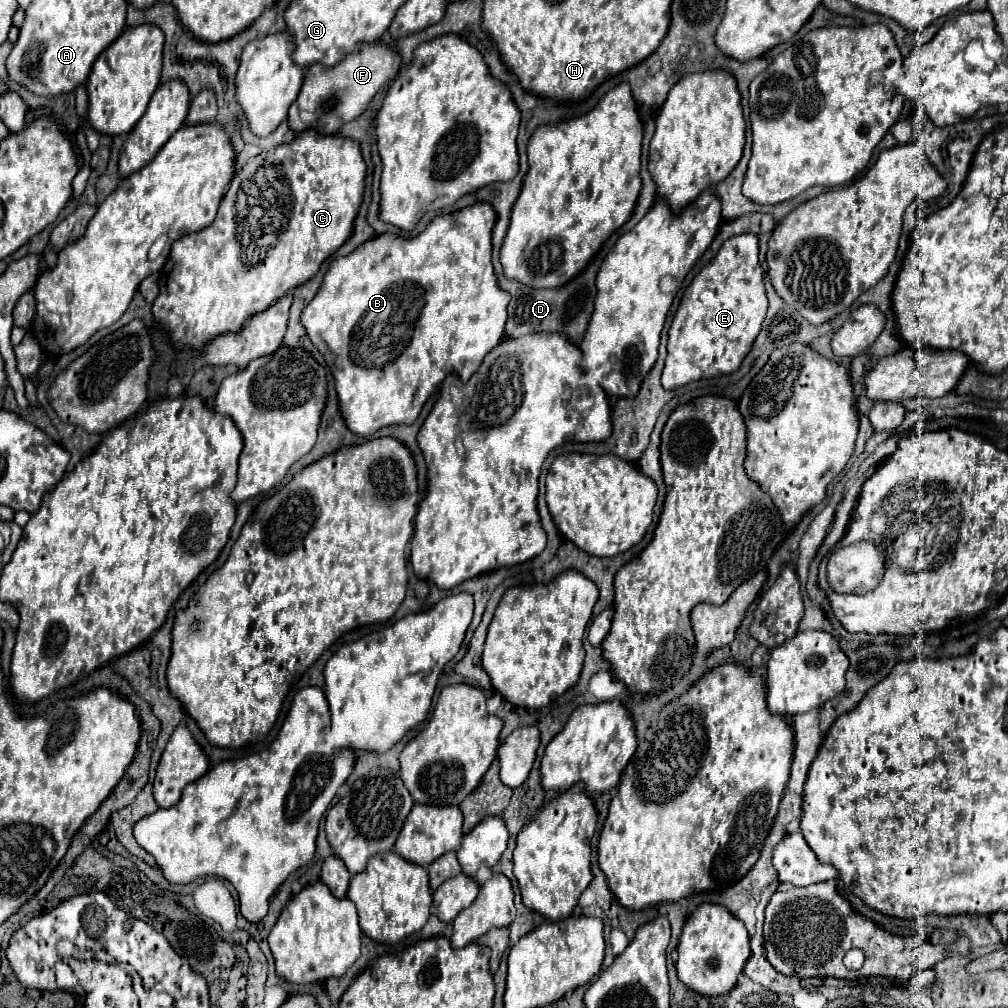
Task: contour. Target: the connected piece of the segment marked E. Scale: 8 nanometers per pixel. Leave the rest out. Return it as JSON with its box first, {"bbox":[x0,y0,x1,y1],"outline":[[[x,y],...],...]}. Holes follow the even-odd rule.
{"bbox":[662,235,768,389],"outline":[[[738,235],[728,239],[682,295],[668,333],[668,357],[662,373],[664,387],[676,389],[704,377],[734,373],[740,367],[758,337],[766,315],[768,299],[762,279],[764,271],[758,263],[758,237]],[[732,287],[734,293],[730,293]],[[716,289],[722,291],[722,295],[700,295]]]}

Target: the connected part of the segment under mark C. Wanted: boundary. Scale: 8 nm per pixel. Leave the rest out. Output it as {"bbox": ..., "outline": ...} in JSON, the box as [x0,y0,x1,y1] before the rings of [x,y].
{"bbox":[152,129,366,349],"outline":[[[306,129],[306,131],[298,133],[292,143],[278,145],[272,151],[266,151],[266,153],[260,153],[260,155],[252,157],[248,161],[248,165],[244,165],[240,169],[240,173],[236,173],[236,177],[232,179],[232,185],[230,185],[228,193],[224,195],[224,199],[220,203],[220,209],[218,209],[218,215],[216,215],[214,223],[210,227],[206,227],[204,231],[200,231],[200,233],[192,233],[192,235],[186,235],[184,239],[178,239],[172,245],[170,259],[166,261],[166,265],[160,271],[160,275],[162,275],[160,277],[160,295],[156,297],[154,307],[152,307],[156,323],[160,323],[160,327],[170,335],[170,341],[174,345],[194,347],[194,349],[202,349],[206,341],[214,339],[220,333],[238,331],[250,315],[268,309],[278,297],[282,297],[284,293],[292,291],[294,287],[304,285],[306,281],[310,281],[316,275],[316,271],[320,269],[318,265],[348,241],[348,237],[352,235],[352,229],[354,229],[354,219],[356,219],[358,209],[362,205],[364,185],[366,185],[364,179],[366,179],[366,163],[362,159],[360,143],[354,141],[354,139],[342,137],[342,135],[320,135],[314,129]]]}

